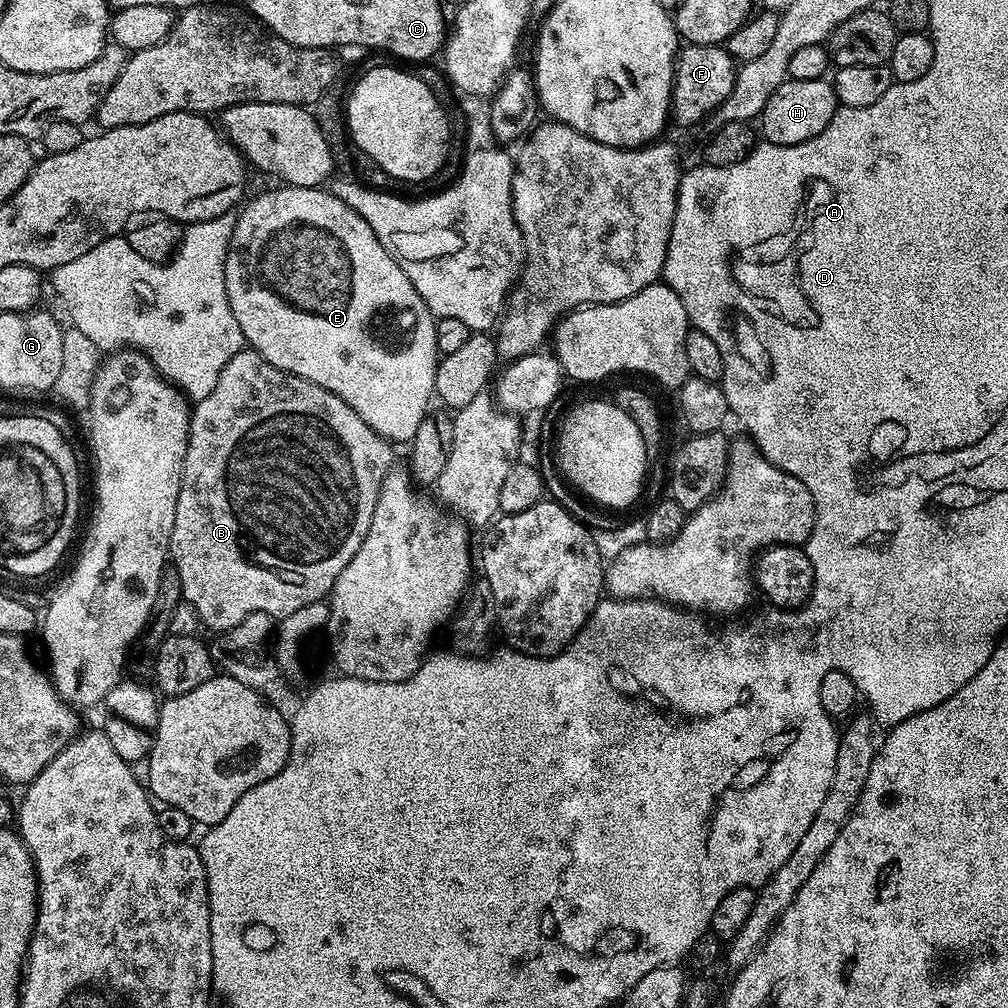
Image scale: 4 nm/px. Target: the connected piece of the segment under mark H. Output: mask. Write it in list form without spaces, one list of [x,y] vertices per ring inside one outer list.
[[[827,79],[814,82],[798,82],[797,80],[785,80],[774,94],[770,94],[770,102],[760,111],[758,117],[759,135],[767,143],[781,144],[782,146],[794,146],[806,142],[810,138],[820,136],[826,126],[830,126],[830,118],[834,118],[838,101],[836,91],[832,89]]]

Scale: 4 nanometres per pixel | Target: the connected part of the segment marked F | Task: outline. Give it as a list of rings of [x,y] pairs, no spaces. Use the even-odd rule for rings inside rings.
[[[688,44],[681,47],[676,58],[676,77],[672,83],[671,119],[684,128],[692,128],[699,120],[707,121],[734,90],[737,61],[719,44]]]

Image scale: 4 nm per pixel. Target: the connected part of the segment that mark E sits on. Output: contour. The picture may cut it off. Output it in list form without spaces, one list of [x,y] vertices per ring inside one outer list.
[[[276,187],[280,188],[272,188],[269,192],[254,197],[248,205],[245,203],[239,209],[240,217],[237,215],[232,225],[232,247],[228,249],[226,258],[226,294],[230,298],[230,308],[234,310],[234,318],[238,318],[238,326],[242,326],[247,347],[266,358],[266,362],[270,362],[275,368],[306,378],[338,394],[338,398],[342,398],[342,402],[346,402],[346,406],[350,406],[354,414],[358,414],[358,418],[362,418],[362,422],[370,426],[370,430],[374,430],[385,440],[412,441],[414,434],[418,434],[418,426],[422,426],[422,418],[430,411],[428,403],[433,403],[436,390],[438,353],[434,342],[436,320],[432,312],[426,302],[422,302],[418,290],[414,290],[410,278],[406,278],[402,266],[398,266],[398,262],[386,251],[382,242],[378,242],[374,230],[370,230],[370,222],[366,222],[350,206],[346,206],[346,202],[323,187]]]

